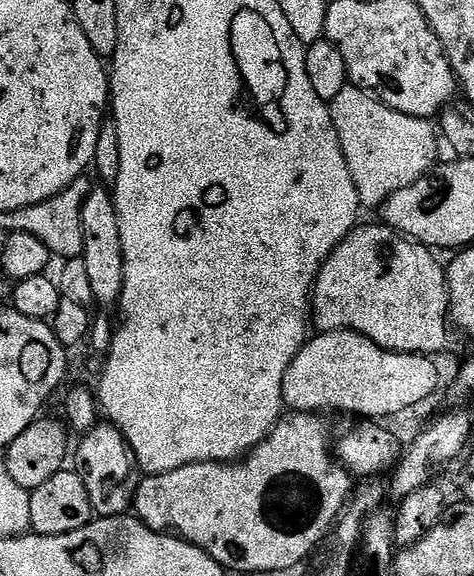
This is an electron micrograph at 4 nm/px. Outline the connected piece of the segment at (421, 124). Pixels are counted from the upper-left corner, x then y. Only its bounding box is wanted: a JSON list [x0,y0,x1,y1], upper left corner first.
[331,85,439,208]

